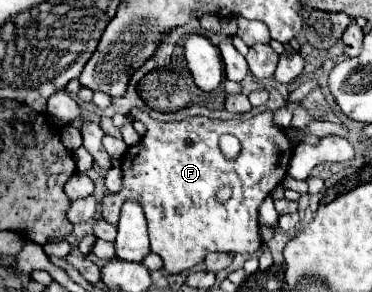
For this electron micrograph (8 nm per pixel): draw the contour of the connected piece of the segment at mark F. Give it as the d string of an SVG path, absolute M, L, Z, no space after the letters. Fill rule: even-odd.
M133 109L133 111L131 111L131 117L133 117L133 119L139 119L139 121L147 127L147 133L145 133L143 141L139 141L137 145L133 145L133 147L129 147L129 149L125 151L125 155L123 155L123 159L121 159L123 189L121 189L121 193L107 193L107 195L105 195L105 199L101 201L101 205L103 205L103 219L115 225L115 223L117 223L117 213L119 213L123 201L137 201L137 203L143 207L145 217L147 217L149 239L151 239L151 251L157 253L157 255L163 259L163 267L165 267L167 273L181 273L181 271L185 271L185 269L189 269L189 267L201 263L201 261L205 259L205 255L211 253L211 251L229 253L229 255L237 255L237 253L249 253L249 255L253 255L253 253L257 253L259 247L261 247L261 243L263 243L263 241L261 241L261 235L259 235L257 209L259 209L259 205L265 201L265 197L271 195L271 191L273 191L277 185L281 185L281 181L285 179L287 169L289 169L289 159L291 159L291 155L293 155L293 143L289 141L285 129L281 129L281 127L275 125L275 121L273 121L273 111L263 111L263 113L259 113L259 115L251 117L251 119L245 119L245 121L237 121L237 119L221 121L221 119L209 119L209 117L199 117L199 115L187 117L187 119L183 119L183 121L157 121L157 119L149 117L147 113L143 113L143 111L139 111L139 109ZM225 133L235 135L235 137L241 141L241 151L239 151L239 155L237 155L235 159L227 159L227 157L221 153L219 139L221 139L221 135L225 135ZM221 187L229 187L229 189L231 189L231 197L229 197L227 201L219 201L219 199L217 199L217 191L219 191Z

